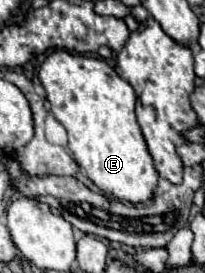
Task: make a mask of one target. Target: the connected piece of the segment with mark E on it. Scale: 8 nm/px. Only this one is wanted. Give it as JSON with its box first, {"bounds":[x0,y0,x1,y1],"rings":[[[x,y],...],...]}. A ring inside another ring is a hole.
{"bounds":[38,51,158,203],"rings":[[[54,51],[38,73],[56,121],[68,131],[68,149],[88,179],[104,193],[128,203],[146,203],[154,197],[158,171],[154,169],[140,125],[136,123],[136,95],[128,81],[104,61],[68,51]]]}

